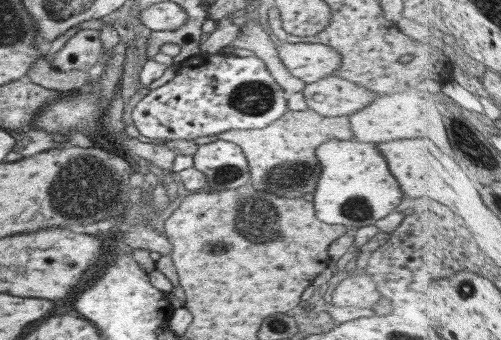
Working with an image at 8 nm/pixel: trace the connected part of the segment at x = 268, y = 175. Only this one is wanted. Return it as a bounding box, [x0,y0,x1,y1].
[218,109,351,197]

